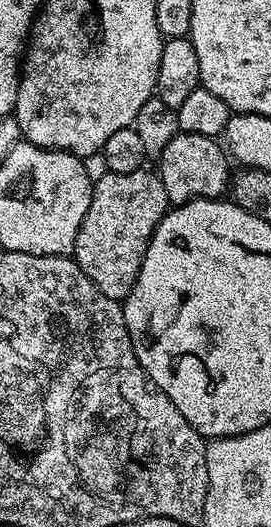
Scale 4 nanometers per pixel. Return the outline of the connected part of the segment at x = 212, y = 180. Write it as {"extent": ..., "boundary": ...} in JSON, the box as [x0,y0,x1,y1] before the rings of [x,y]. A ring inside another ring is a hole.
{"extent":[157,135,233,205],"boundary":[[[175,135],[173,141],[169,141],[169,145],[165,145],[165,149],[157,157],[157,163],[159,180],[161,185],[165,185],[167,201],[171,205],[226,196],[233,179],[232,164],[226,150],[215,139],[204,135]]]}

